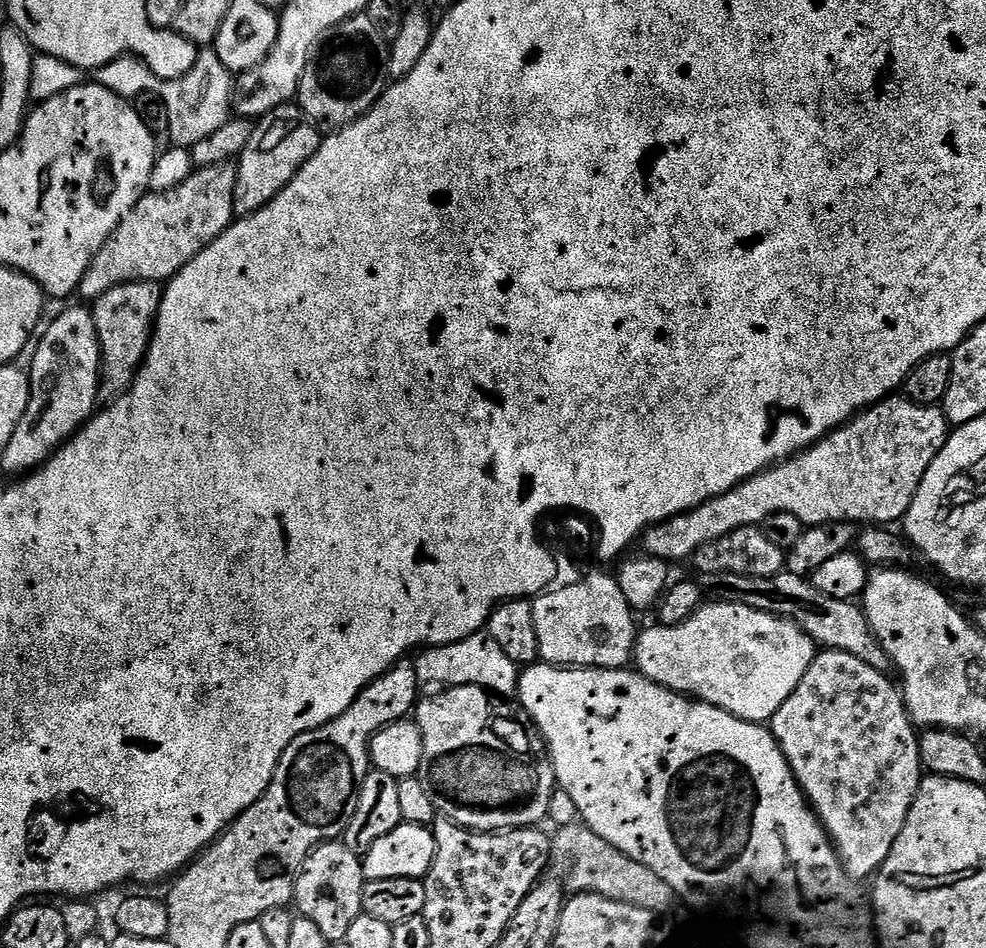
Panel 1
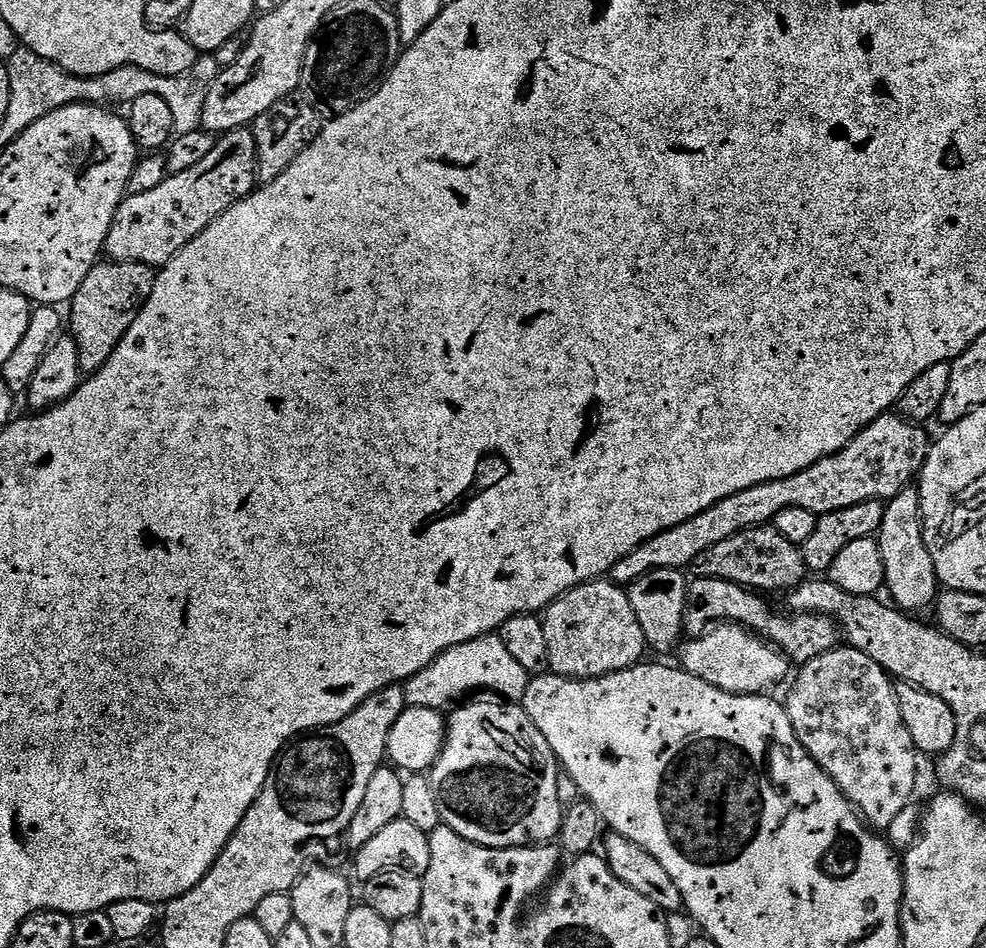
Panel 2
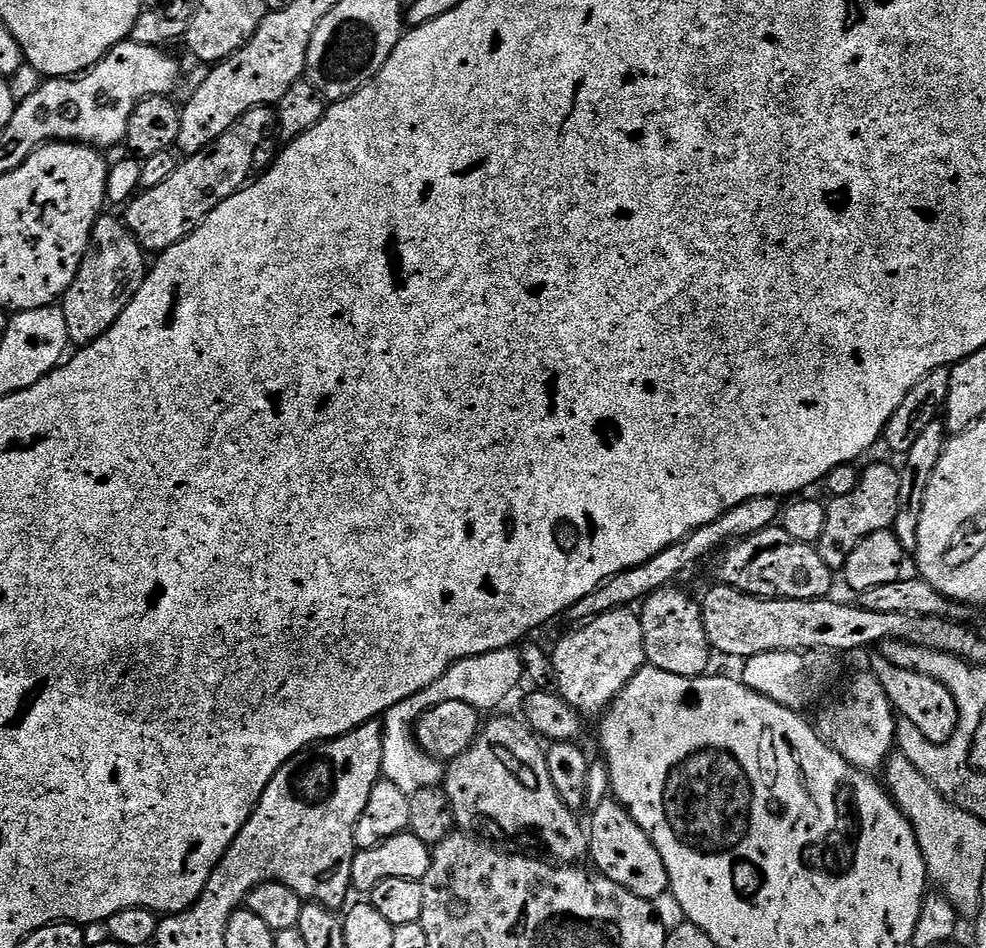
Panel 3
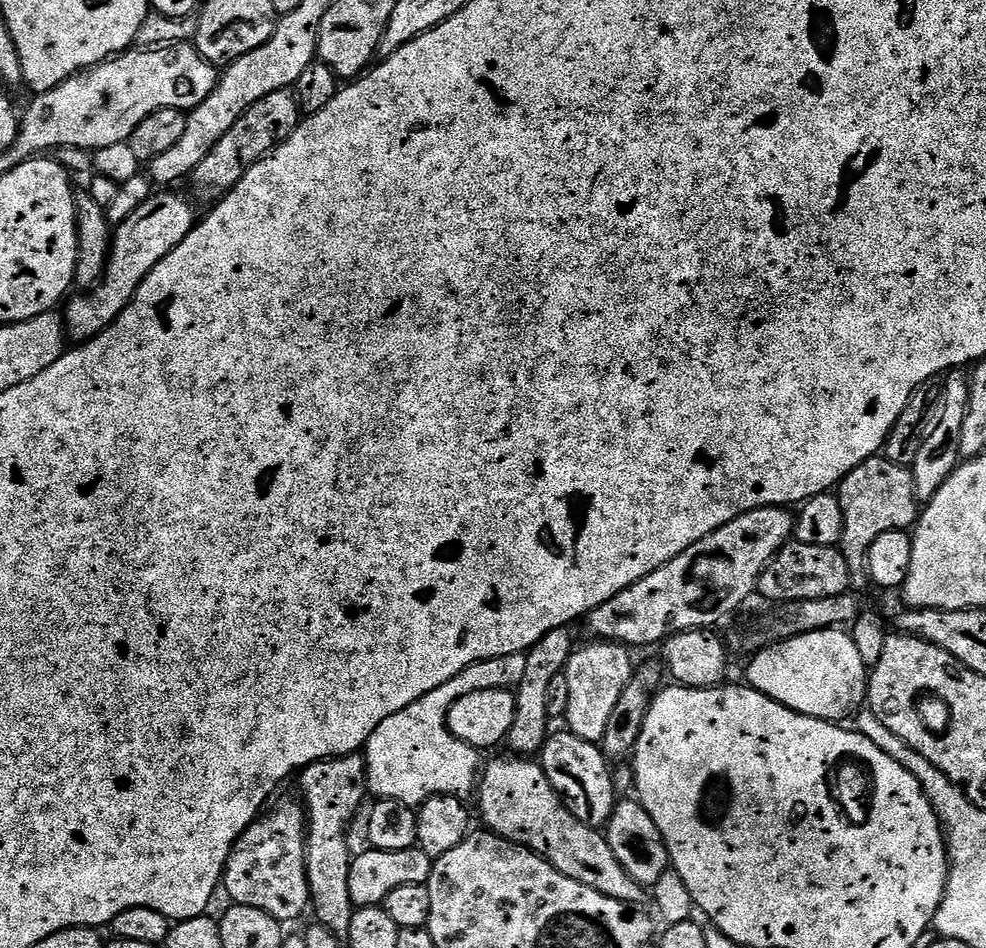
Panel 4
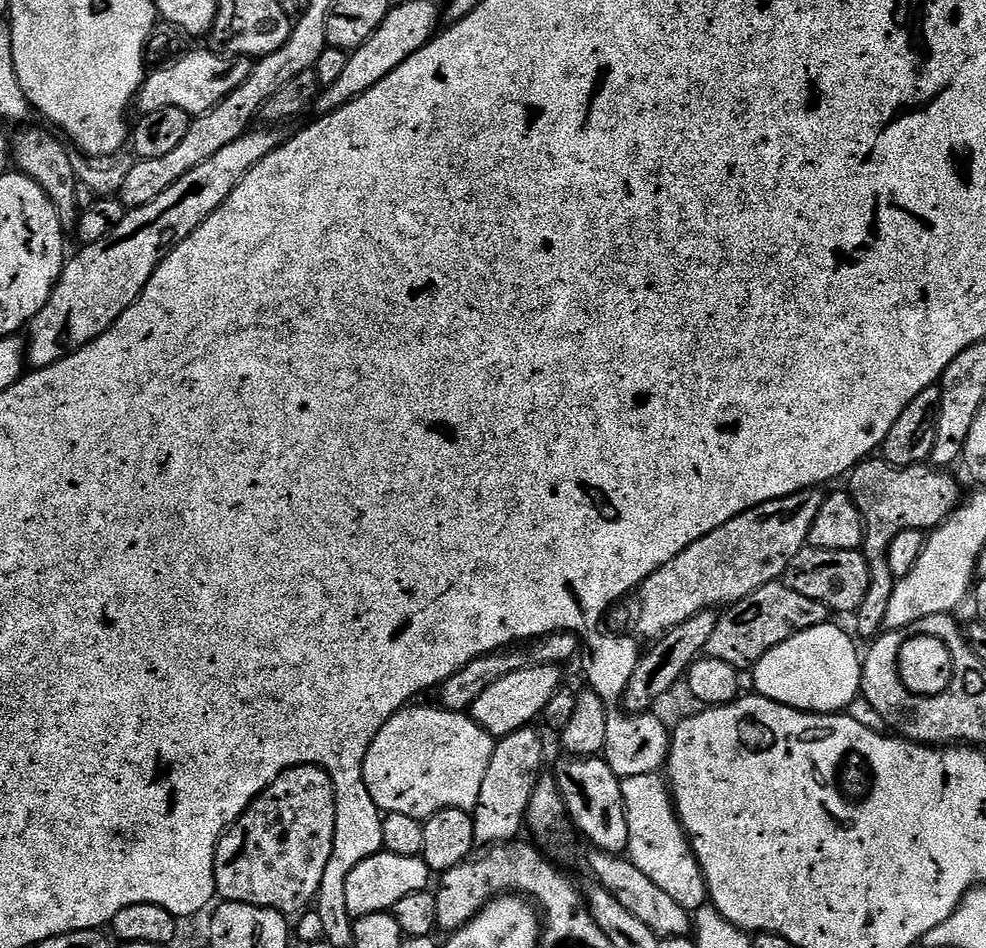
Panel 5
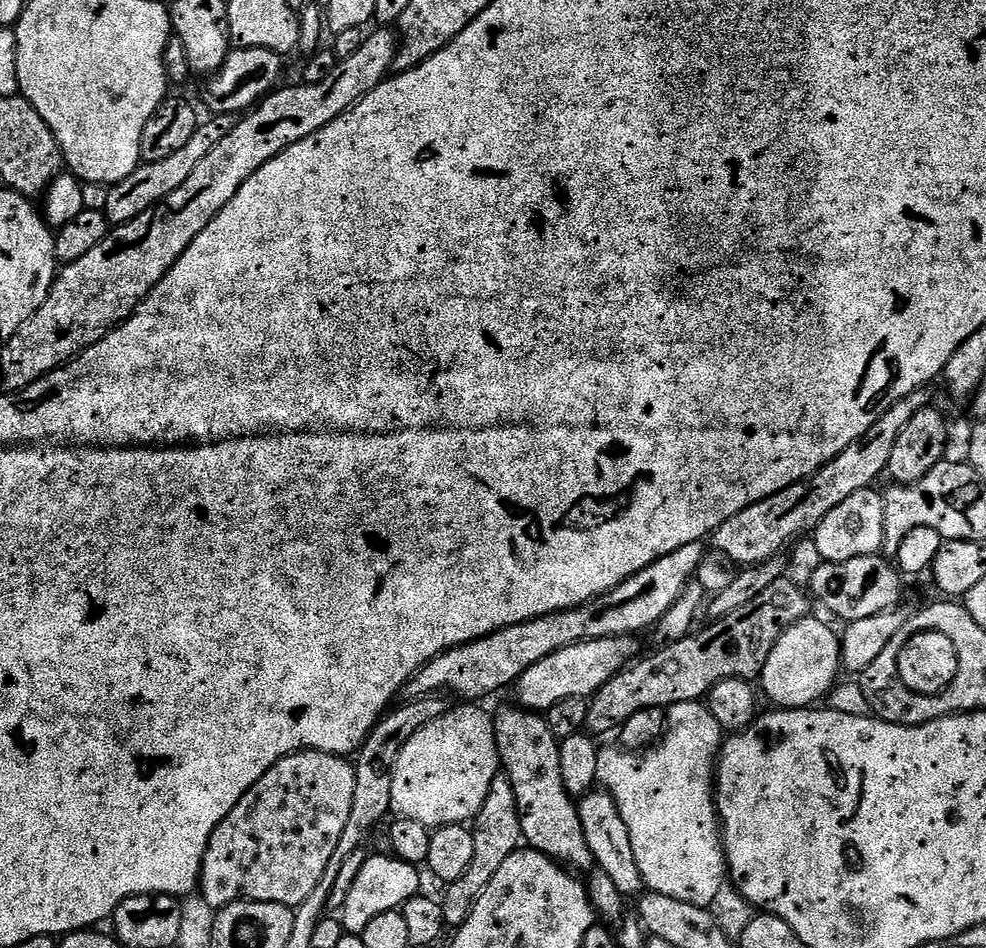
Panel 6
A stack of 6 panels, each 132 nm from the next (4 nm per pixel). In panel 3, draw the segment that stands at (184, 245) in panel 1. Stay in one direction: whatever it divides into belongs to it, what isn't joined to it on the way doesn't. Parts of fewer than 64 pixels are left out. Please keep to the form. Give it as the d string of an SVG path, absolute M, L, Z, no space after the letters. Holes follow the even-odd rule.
M275 107L255 108L242 114L242 118L234 122L234 126L230 126L230 130L226 130L209 151L199 152L177 163L174 174L170 174L162 186L154 186L154 190L143 190L133 196L123 209L124 223L145 253L165 252L170 246L185 240L219 204L226 202L226 198L247 188L253 177L263 173L278 155L276 144Z

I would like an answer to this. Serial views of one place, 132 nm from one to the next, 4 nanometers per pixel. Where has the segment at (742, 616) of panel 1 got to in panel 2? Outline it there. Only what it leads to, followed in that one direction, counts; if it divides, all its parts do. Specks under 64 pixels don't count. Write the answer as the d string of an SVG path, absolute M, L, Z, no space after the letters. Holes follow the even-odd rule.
M722 624L713 627L698 636L689 639L683 645L684 653L681 654L679 663L684 671L694 674L698 678L702 678L702 682L710 682L710 686L714 686L718 690L726 690L734 693L735 696L754 696L757 694L767 693L768 688L772 688L790 669L790 661L782 652L777 652L767 640L760 639L759 636L751 633L746 628L740 627L738 624Z

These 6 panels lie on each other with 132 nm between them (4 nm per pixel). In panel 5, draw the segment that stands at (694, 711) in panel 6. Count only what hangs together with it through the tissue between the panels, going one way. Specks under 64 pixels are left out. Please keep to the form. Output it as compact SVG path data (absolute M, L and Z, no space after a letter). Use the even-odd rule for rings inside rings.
M657 773L642 774L641 777L621 779L620 785L626 822L630 826L628 859L646 874L646 878L650 878L650 882L654 882L654 886L670 894L678 906L696 913L703 904L709 903L708 887L700 863L692 853L692 841L676 816L676 806L672 803L672 793L665 777Z

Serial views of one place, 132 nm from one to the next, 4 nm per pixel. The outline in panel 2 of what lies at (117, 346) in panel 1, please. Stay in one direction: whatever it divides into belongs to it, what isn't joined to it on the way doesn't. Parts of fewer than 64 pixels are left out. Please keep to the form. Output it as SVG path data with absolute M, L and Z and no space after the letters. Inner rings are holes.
M98 262L90 270L86 282L74 294L72 308L72 329L70 335L78 346L78 362L81 373L91 374L102 370L114 354L118 342L130 330L134 318L153 293L157 271L148 264L138 262Z

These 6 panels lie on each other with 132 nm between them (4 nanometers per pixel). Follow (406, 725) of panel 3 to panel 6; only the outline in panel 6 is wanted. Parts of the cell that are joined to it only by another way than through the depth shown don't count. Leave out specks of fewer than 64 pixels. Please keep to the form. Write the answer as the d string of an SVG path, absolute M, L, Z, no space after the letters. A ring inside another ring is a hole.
M472 702L463 706L465 708L449 707L442 718L434 718L434 722L419 728L410 742L402 746L396 765L392 768L390 782L390 802L392 812L397 817L422 822L422 826L435 830L447 824L467 825L475 821L476 815L482 810L482 802L486 802L486 794L490 792L494 778L501 771L494 734L494 716L491 711L488 713L486 709L480 708L484 706Z

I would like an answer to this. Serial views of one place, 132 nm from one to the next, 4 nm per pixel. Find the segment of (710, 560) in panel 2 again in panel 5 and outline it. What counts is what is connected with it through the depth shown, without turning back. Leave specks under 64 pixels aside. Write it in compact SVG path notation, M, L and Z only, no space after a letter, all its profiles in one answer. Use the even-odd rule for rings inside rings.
M804 547L790 562L786 573L786 583L798 594L822 602L833 613L848 612L855 614L870 590L870 570L863 551L826 550L825 548Z

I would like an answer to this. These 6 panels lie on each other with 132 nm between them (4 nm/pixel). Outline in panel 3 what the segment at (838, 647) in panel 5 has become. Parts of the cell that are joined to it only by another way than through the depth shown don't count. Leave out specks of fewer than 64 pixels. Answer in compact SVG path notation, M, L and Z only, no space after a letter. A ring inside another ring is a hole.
M767 652L743 661L742 682L750 690L778 702L794 712L803 713L828 687L836 676L836 664L823 652Z

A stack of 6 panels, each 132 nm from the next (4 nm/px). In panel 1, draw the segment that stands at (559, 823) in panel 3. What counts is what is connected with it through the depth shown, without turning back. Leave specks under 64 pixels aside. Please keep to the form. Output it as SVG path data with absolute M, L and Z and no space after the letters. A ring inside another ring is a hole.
M463 684L437 692L440 692L437 696L425 695L414 709L414 719L424 735L418 775L437 813L474 832L502 832L539 825L540 819L543 821L547 817L550 798L558 785L548 745L536 723L523 708L489 692L487 688Z

